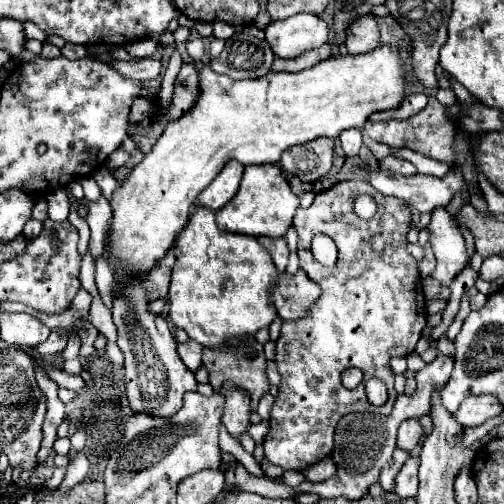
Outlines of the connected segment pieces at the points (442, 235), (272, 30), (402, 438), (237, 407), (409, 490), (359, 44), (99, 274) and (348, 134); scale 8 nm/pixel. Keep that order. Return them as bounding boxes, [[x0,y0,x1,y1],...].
[[428,208,468,286],[264,14,330,58],[398,418,424,452],[220,388,250,438],[394,456,420,498],[346,16,380,56],[95,256,113,311],[340,128,362,156]]

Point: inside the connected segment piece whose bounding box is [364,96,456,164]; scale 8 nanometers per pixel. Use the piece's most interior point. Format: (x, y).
(430, 133)

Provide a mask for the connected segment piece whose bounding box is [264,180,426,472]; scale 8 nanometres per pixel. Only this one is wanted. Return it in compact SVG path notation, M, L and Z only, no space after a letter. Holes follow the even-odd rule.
M366 180L356 182L340 182L330 190L318 192L314 198L314 204L308 210L298 208L294 216L294 228L298 232L298 258L300 268L322 288L320 298L312 308L306 312L300 320L284 321L280 336L276 340L276 368L282 376L278 394L274 398L274 406L270 412L270 432L264 438L264 454L266 460L274 466L280 466L282 470L306 470L308 466L328 458L332 454L334 446L334 428L338 420L348 412L372 412L372 406L364 394L364 384L356 390L346 390L340 382L340 374L346 368L358 368L366 378L380 378L388 386L390 400L380 406L382 414L386 416L392 412L396 390L394 390L394 372L390 368L390 358L398 356L410 356L422 336L422 330L426 326L426 304L422 294L422 282L420 272L416 268L416 260L406 252L406 232L408 222L412 220L408 206L402 200L396 200L392 196L380 196ZM362 192L368 192L376 196L378 210L370 221L356 218L352 204L354 198ZM314 234L326 234L334 240L338 246L338 262L334 268L322 268L314 256L310 254L310 240Z

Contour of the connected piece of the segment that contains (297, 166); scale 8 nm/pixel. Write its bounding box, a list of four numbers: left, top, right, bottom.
[280,136,334,182]

